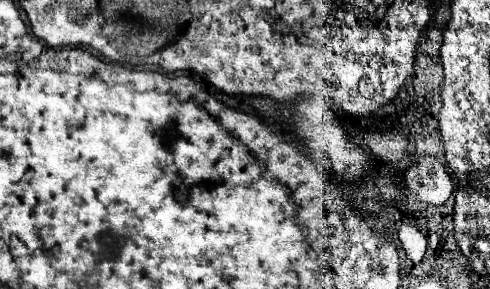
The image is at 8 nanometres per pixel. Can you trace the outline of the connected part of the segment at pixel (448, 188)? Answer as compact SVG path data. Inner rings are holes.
M420 158L406 170L406 182L420 200L442 206L454 192L454 184L446 174L446 168L436 158Z

